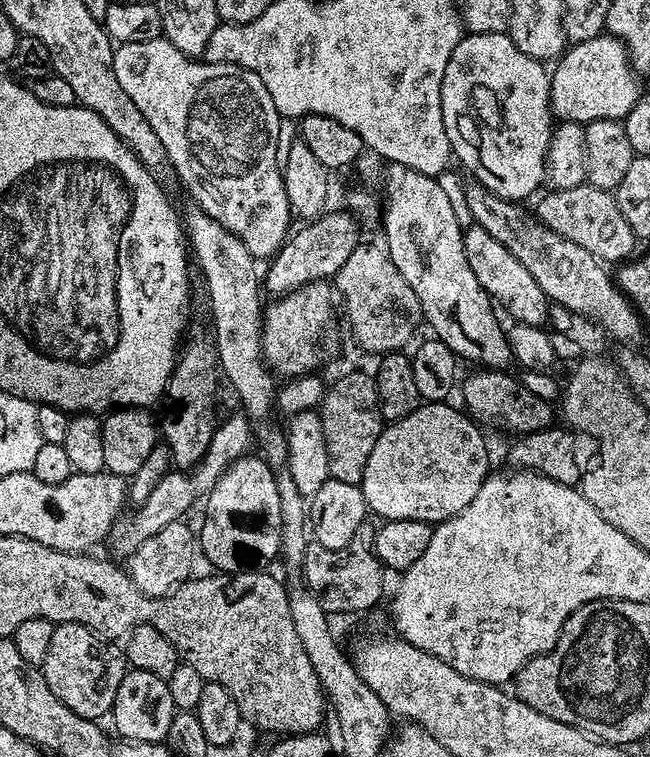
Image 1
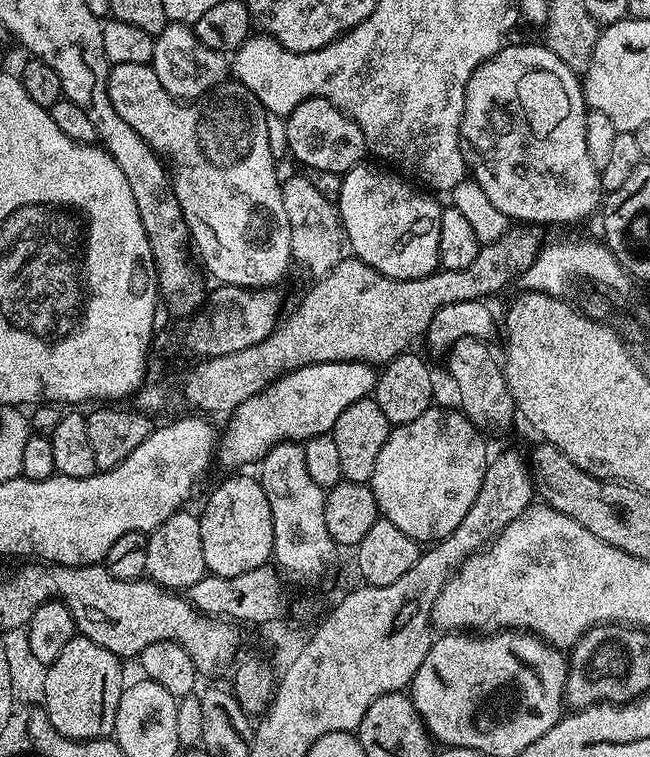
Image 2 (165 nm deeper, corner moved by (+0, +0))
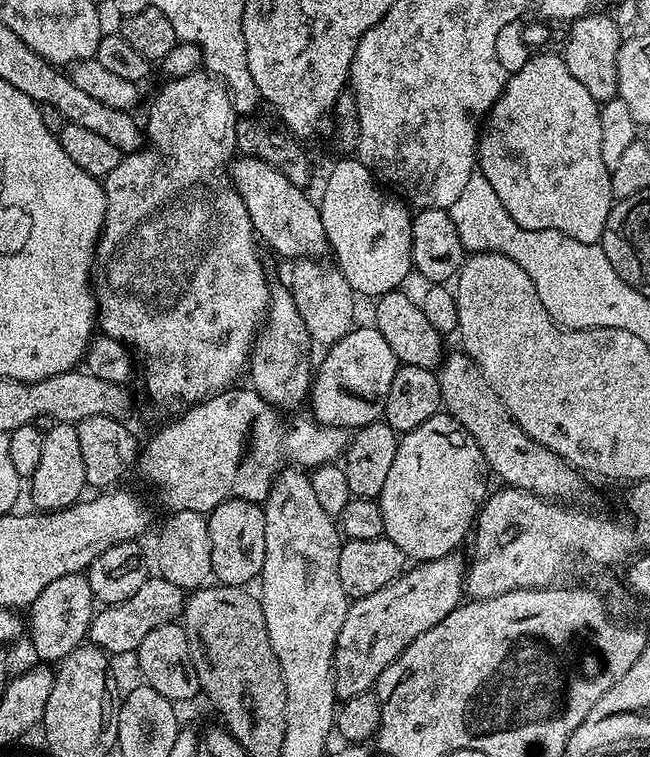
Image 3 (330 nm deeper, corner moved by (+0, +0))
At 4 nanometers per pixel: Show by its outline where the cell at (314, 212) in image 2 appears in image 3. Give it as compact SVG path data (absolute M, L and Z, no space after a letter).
M323 259L298 260L291 265L292 284L290 291L294 302L298 306L298 314L306 324L312 344L331 346L343 338L354 327L352 319L356 316L357 297L351 290L349 282L340 273L336 266L325 262Z

